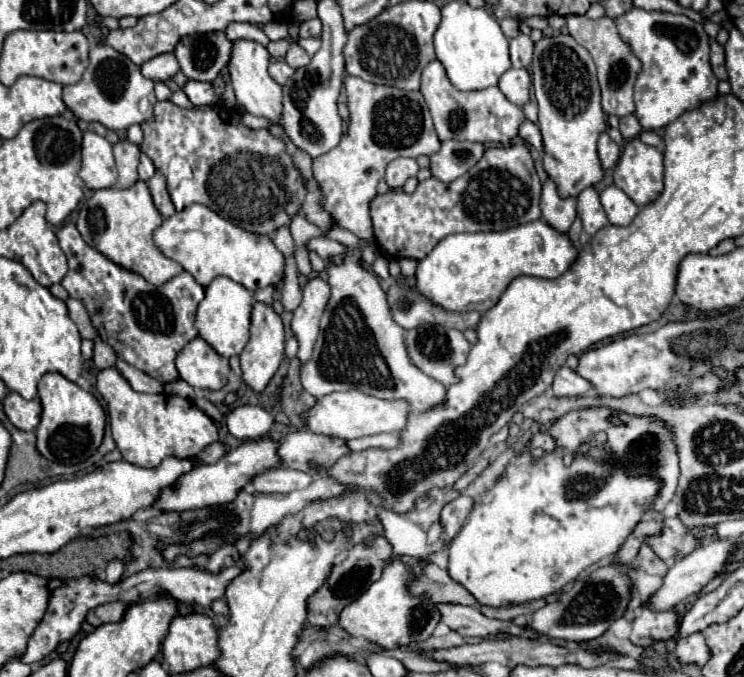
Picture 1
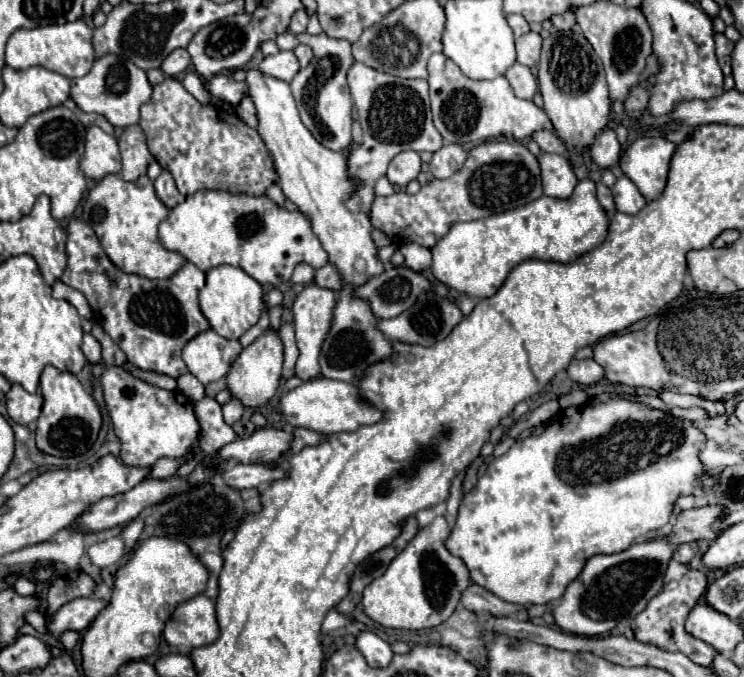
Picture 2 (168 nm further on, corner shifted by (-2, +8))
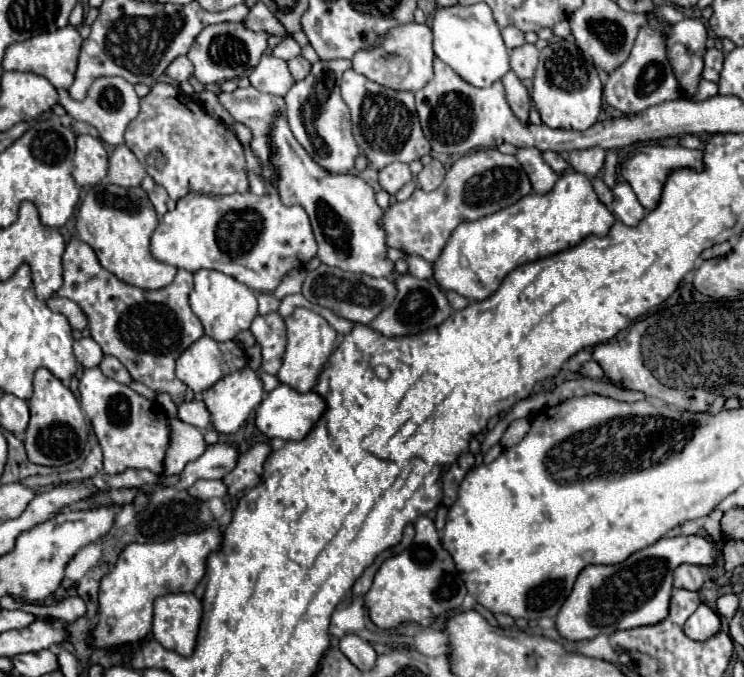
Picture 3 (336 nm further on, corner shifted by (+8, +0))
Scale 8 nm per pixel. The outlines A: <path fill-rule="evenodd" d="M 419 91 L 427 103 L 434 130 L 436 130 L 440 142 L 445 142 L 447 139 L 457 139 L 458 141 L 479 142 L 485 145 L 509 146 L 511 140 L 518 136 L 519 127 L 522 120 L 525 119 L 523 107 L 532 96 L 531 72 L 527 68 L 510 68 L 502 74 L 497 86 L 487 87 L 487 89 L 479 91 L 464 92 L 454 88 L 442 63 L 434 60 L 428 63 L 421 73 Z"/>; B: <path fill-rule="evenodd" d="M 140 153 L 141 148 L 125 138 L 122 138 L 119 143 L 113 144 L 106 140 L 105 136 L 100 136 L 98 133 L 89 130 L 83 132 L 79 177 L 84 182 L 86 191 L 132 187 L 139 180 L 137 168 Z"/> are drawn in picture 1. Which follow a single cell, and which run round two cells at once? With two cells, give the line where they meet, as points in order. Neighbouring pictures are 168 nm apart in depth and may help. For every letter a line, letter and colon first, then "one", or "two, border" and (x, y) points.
A: two, border (497, 85), (499, 90), (511, 102), (522, 108)
B: two, border (113, 144), (112, 153), (117, 172), (115, 187)

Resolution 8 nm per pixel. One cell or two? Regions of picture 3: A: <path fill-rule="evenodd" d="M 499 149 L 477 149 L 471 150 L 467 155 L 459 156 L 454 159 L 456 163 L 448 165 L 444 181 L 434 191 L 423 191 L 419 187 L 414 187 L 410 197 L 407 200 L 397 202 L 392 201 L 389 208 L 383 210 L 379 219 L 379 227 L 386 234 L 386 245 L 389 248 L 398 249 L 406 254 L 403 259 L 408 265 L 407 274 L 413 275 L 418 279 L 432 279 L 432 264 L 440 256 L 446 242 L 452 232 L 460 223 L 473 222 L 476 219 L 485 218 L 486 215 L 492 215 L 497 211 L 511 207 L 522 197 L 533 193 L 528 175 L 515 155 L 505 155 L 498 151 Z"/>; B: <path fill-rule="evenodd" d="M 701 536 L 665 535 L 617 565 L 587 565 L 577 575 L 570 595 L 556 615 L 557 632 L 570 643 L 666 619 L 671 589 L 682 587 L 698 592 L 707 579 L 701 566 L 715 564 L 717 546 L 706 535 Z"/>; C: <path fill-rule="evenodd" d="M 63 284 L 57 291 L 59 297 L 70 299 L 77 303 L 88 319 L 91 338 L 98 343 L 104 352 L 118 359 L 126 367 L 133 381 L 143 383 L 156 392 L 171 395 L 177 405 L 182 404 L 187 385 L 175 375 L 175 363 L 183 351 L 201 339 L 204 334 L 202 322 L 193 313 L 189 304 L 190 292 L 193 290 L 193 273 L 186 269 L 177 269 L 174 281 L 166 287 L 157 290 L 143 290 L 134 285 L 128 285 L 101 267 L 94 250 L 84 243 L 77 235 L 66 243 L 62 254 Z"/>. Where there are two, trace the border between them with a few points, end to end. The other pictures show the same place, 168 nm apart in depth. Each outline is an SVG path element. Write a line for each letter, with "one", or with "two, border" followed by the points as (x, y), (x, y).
A: two, border (406, 254), (421, 256), (431, 264)
B: two, border (700, 566), (688, 562), (678, 564), (672, 571), (673, 586)
C: one

